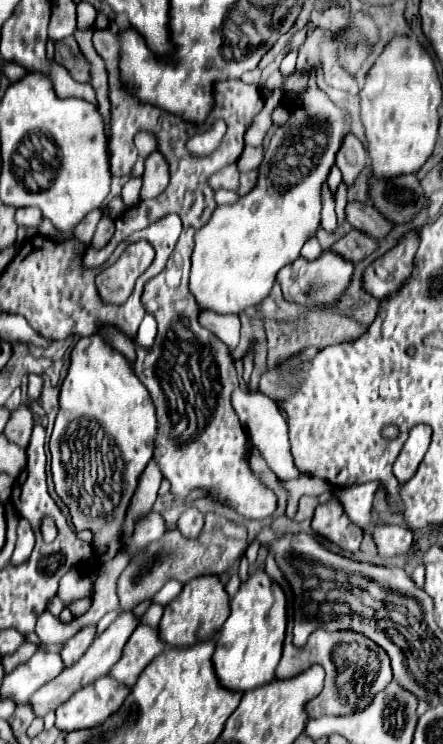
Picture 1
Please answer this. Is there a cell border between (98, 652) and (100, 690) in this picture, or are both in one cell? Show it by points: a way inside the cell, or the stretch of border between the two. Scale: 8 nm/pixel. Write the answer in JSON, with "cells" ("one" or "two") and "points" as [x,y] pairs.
{"cells":"two","points":[[56,711],[60,704],[69,700],[77,691],[93,684],[98,678],[108,675]]}

